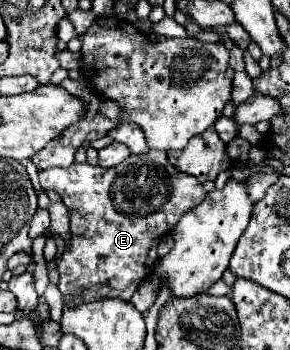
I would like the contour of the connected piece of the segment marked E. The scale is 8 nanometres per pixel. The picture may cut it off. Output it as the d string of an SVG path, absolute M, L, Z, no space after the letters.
M161 151L129 155L121 165L109 169L101 165L93 167L89 163L73 163L67 169L39 171L39 183L45 189L57 191L63 197L65 207L69 209L73 239L57 261L57 269L61 273L59 289L69 305L75 305L79 297L85 297L87 301L103 297L117 297L129 301L139 283L151 275L159 259L157 245L161 237L165 233L171 233L183 213L199 205L207 195L193 175L173 169L173 165L169 165L167 153Z

